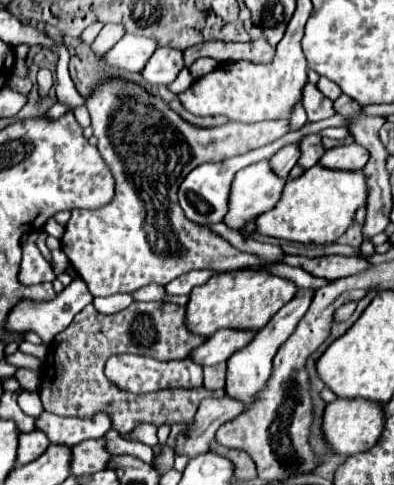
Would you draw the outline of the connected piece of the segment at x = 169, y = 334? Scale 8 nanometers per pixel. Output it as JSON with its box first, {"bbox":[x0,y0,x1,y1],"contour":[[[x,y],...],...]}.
{"bbox":[39,302,223,434],"contour":[[[133,302],[129,308],[105,316],[93,308],[85,306],[79,312],[71,326],[53,338],[49,346],[47,360],[41,370],[39,398],[47,412],[59,416],[79,416],[89,418],[99,410],[111,414],[113,426],[119,434],[131,432],[141,422],[151,424],[173,424],[173,422],[191,422],[195,410],[199,408],[201,398],[215,398],[207,394],[223,394],[223,390],[207,390],[203,386],[181,390],[181,394],[131,394],[121,392],[113,382],[107,380],[103,368],[109,356],[113,354],[141,354],[157,360],[175,360],[187,358],[193,348],[201,346],[207,338],[191,334],[185,326],[185,308],[171,302]]]}

